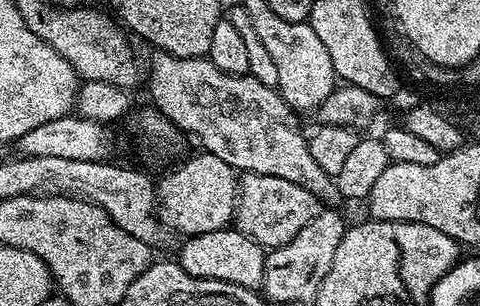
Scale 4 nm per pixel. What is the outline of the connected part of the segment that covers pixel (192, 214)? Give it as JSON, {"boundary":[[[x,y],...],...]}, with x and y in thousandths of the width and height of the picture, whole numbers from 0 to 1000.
{"boundary":[[[413,497],[406,516],[390,523],[381,542],[365,549],[356,569],[346,569],[325,595],[325,670],[329,709],[338,729],[352,739],[356,755],[379,761],[379,771],[423,765],[425,758],[450,758],[469,752],[481,735],[488,709],[488,670],[496,663],[496,588],[498,572],[458,510],[442,510],[427,497]]]}

